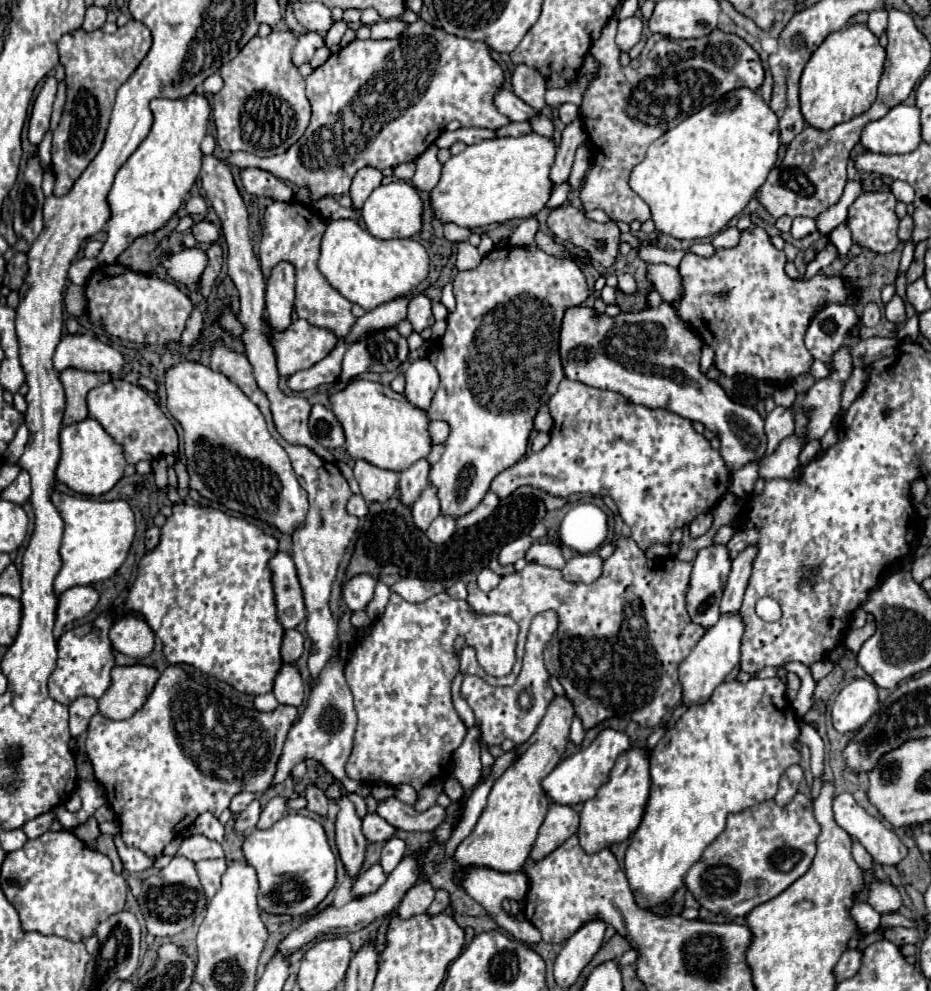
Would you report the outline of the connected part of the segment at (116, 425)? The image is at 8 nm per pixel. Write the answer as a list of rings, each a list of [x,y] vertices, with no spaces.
[[[111,378],[107,384],[97,386],[87,396],[89,416],[95,418],[107,434],[111,434],[125,450],[125,458],[131,464],[139,460],[151,462],[155,456],[177,452],[177,432],[169,418],[161,412],[159,404],[137,384],[123,378]]]

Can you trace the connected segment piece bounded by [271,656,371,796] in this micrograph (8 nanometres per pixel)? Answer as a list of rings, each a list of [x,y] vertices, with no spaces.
[[[335,656],[325,666],[325,672],[321,672],[319,684],[311,690],[307,710],[303,712],[303,716],[295,722],[295,726],[287,734],[283,754],[277,760],[277,772],[273,776],[271,786],[285,782],[285,778],[289,778],[291,768],[297,762],[303,762],[305,758],[313,758],[321,766],[325,766],[327,772],[331,772],[343,784],[343,788],[347,792],[357,792],[361,796],[367,796],[371,792],[371,786],[365,786],[363,782],[357,782],[357,780],[349,780],[349,776],[345,774],[345,762],[353,748],[355,726],[357,726],[357,714],[353,708],[353,696],[345,682],[345,676],[343,676],[343,664],[341,664],[339,656]]]

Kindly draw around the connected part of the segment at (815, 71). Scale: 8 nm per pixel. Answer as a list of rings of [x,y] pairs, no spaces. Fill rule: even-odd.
[[[853,24],[831,32],[813,52],[801,76],[801,112],[807,124],[829,130],[835,124],[869,110],[877,98],[883,64],[885,48],[879,44],[879,38],[867,28],[867,24]]]

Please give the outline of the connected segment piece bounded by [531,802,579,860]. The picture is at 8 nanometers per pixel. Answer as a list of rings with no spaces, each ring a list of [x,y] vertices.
[[[551,802],[549,812],[545,816],[543,826],[539,828],[539,836],[533,844],[531,858],[541,860],[555,848],[559,848],[567,838],[571,838],[579,828],[579,814],[565,804]]]

